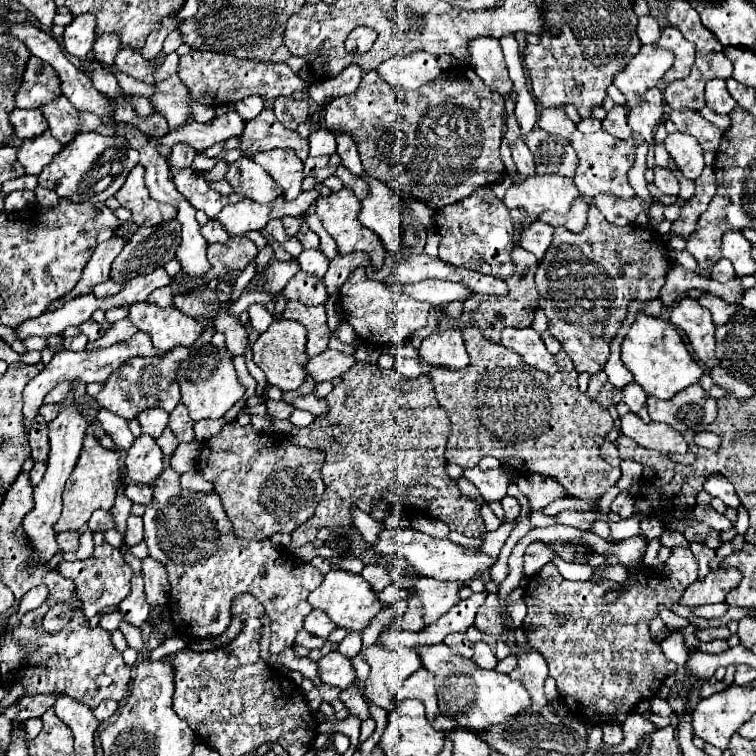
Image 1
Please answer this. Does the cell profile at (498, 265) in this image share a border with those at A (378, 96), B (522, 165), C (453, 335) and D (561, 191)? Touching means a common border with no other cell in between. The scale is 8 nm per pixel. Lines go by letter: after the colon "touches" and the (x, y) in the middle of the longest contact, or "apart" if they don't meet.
A: touches (463, 197)
B: apart
C: apart
D: touches (504, 204)

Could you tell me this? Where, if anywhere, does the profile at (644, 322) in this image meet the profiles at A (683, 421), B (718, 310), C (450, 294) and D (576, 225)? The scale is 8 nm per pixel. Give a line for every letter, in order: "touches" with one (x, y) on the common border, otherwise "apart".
A: touches (674, 394)
B: apart
C: apart
D: apart

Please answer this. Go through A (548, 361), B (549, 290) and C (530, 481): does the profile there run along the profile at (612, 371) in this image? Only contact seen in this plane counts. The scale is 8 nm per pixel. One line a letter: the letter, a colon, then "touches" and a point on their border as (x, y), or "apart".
A: apart
B: touches (611, 340)
C: apart

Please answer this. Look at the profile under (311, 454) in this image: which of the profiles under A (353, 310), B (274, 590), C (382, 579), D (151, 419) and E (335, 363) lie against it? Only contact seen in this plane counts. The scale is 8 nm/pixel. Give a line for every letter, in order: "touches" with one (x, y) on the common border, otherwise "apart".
A: apart
B: touches (232, 524)
C: apart
D: apart
E: apart

